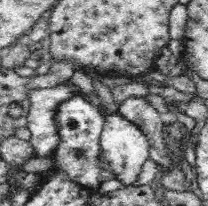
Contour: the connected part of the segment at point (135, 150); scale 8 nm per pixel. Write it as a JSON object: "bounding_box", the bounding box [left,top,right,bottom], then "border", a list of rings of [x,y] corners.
{"bounding_box":[99,111,151,186],"border":[[[119,111],[103,113],[103,115],[104,123],[99,146],[101,147],[101,153],[103,153],[103,164],[109,169],[104,170],[104,172],[113,172],[119,181],[129,186],[139,177],[145,160],[151,157],[149,139],[139,129],[137,123],[127,120]]]}

